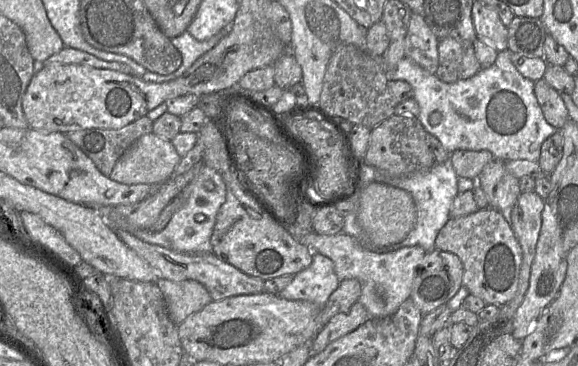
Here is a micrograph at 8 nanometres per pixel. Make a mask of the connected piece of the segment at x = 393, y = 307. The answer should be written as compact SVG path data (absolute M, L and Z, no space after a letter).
M311 231L298 241L309 247L313 253L320 253L331 259L339 281L354 278L361 283L358 301L371 318L383 318L393 314L405 300L410 298L416 268L427 253L420 246L402 247L389 252L374 252L363 247L357 238L344 232L323 235Z

